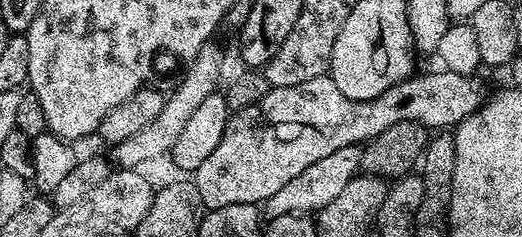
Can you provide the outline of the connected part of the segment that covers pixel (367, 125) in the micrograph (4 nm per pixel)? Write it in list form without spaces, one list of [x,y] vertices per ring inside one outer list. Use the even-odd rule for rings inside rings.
[[[441,72],[411,75],[399,85],[393,85],[388,91],[367,101],[348,99],[348,95],[342,94],[340,87],[336,87],[336,83],[328,75],[308,79],[308,83],[296,83],[292,87],[271,87],[268,95],[260,99],[260,103],[252,103],[252,107],[231,112],[230,122],[224,127],[224,135],[220,135],[216,151],[212,151],[212,155],[208,155],[208,159],[204,159],[204,163],[200,163],[198,170],[192,174],[203,206],[211,210],[232,203],[265,203],[272,195],[276,195],[276,191],[280,191],[280,187],[284,187],[284,183],[296,179],[300,171],[312,167],[312,163],[332,155],[332,151],[340,151],[340,147],[361,146],[380,135],[380,131],[388,131],[392,123],[415,121],[430,131],[446,131],[456,127],[482,105],[482,85],[474,81],[478,79],[464,73]]]

